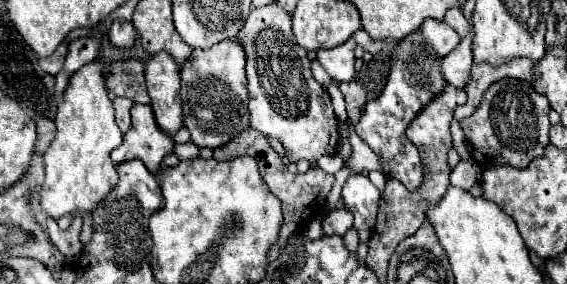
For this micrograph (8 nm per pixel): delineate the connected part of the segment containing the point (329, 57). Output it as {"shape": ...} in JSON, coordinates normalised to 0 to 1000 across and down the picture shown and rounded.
{"shape":[[[616,134],[608,155],[584,169],[584,176],[563,176],[559,211],[566,232],[584,261],[594,289],[616,289],[626,268],[626,141]]]}

